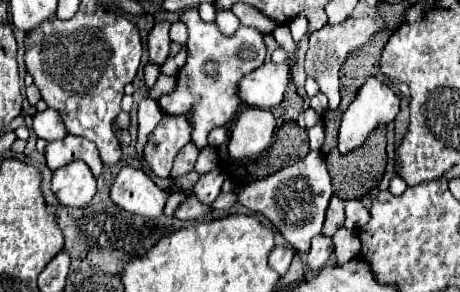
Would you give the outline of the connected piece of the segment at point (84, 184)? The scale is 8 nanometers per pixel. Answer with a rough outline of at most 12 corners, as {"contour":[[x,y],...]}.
{"contour":[[85,162],[53,172],[51,190],[61,204],[81,208],[97,180]]}

